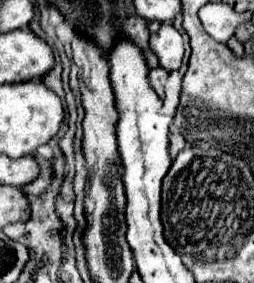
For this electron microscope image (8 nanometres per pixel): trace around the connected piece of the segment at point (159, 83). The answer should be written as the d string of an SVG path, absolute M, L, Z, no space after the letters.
M155 68L155 70L151 70L151 72L149 72L149 84L151 84L151 88L159 94L159 98L161 98L161 100L165 98L163 88L165 88L167 76L169 76L169 74L167 74L163 68Z

